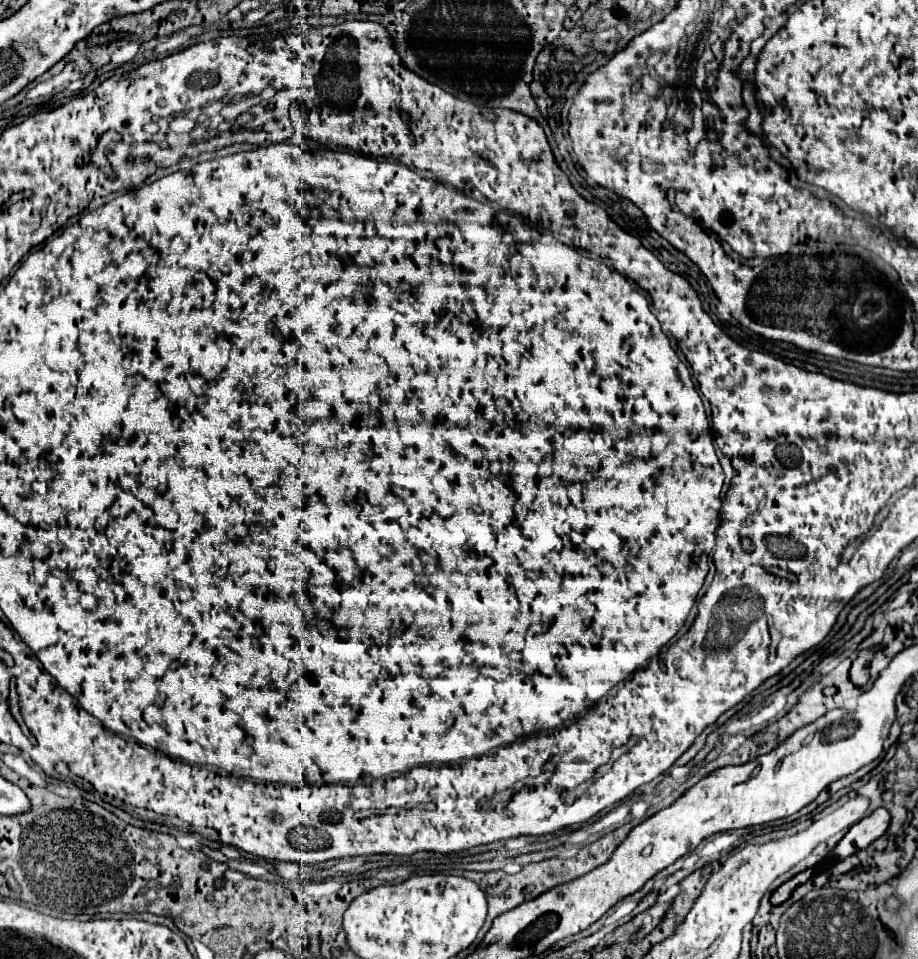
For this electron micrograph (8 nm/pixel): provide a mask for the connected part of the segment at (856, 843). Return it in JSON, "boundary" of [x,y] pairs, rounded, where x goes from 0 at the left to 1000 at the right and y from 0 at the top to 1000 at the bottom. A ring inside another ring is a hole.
{"boundary":[[[954,843],[950,849],[946,849],[937,857],[932,857],[922,868],[922,872],[911,880],[908,888],[915,895],[924,895],[924,893],[932,891],[935,886],[943,884],[948,878],[952,878],[954,874],[959,874],[965,868],[967,859],[969,859],[967,845],[965,843]]]}

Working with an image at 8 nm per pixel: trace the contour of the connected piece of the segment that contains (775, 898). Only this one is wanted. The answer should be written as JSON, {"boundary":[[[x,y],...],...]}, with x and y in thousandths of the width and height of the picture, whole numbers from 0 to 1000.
{"boundary":[[[876,907],[876,909],[871,909],[871,911],[867,911],[865,916],[861,916],[858,920],[854,920],[852,924],[847,924],[843,930],[841,930],[841,934],[839,934],[839,941],[845,945],[845,943],[852,943],[861,932],[863,932],[863,928],[867,926],[867,924],[871,924],[871,922],[876,922],[880,918],[880,907]]]}

